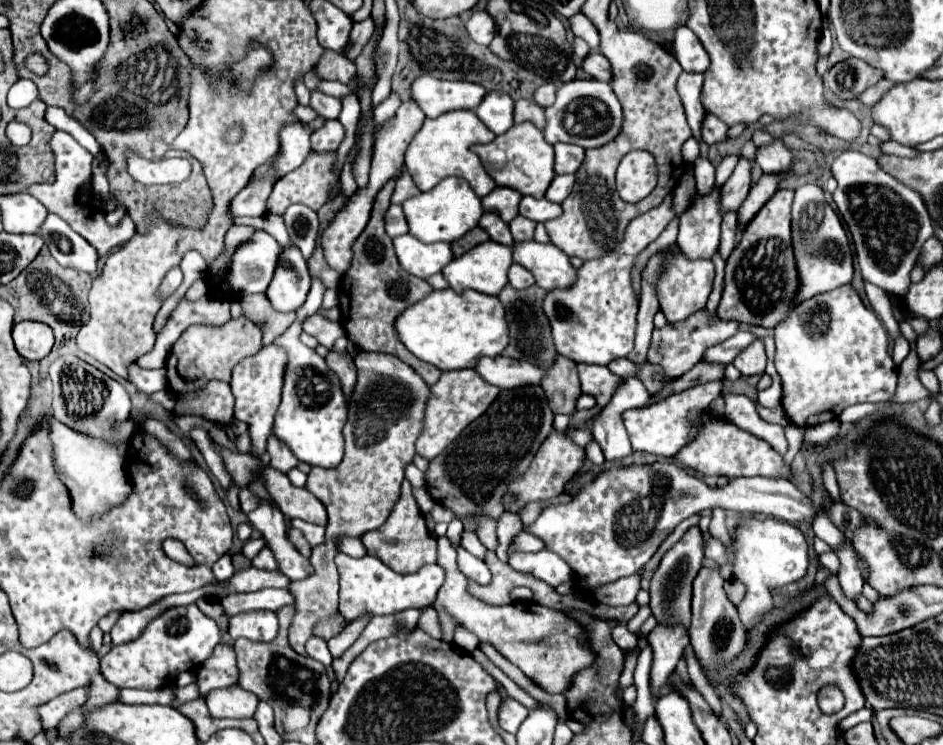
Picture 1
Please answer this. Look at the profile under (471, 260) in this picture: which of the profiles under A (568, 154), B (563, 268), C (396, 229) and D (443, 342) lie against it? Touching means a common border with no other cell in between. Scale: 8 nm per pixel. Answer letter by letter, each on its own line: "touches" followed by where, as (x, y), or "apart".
A: apart
B: touches (511, 254)
C: apart
D: touches (472, 289)

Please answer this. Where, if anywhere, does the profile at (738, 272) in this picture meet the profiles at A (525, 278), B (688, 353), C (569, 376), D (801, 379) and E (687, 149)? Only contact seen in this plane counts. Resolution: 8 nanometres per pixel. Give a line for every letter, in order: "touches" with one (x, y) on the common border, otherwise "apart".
A: apart
B: touches (729, 319)
C: apart
D: touches (785, 317)
E: apart

